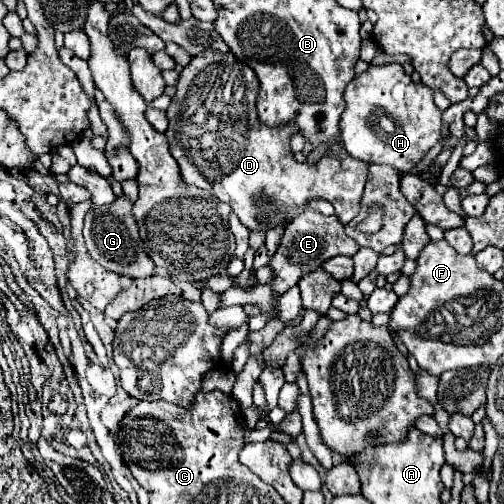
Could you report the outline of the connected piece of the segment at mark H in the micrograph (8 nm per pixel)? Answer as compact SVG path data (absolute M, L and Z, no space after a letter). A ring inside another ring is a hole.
M382 64L370 66L364 74L356 76L344 90L346 110L340 118L342 128L342 144L344 150L362 162L368 164L388 164L400 172L410 172L426 152L438 142L442 128L442 112L436 108L432 100L432 90L422 82L414 82L402 68L402 64Z

